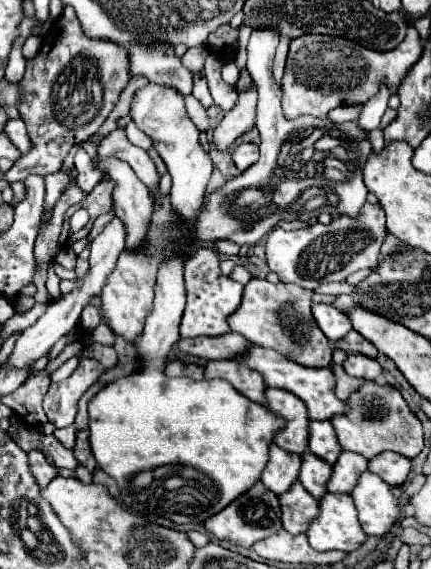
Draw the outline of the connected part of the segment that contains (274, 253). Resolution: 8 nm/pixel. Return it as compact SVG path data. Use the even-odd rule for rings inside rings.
M366 204L366 208L362 208L362 216L358 218L340 216L330 224L316 222L306 230L292 232L274 228L266 242L266 262L282 282L298 284L302 288L316 290L326 282L344 282L348 274L378 264L378 250L386 232L384 224L386 218L382 208Z

